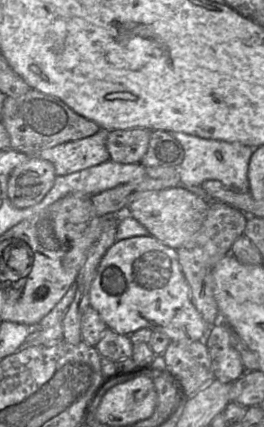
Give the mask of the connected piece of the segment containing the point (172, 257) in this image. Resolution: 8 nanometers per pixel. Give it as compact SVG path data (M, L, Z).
M150 235L116 241L107 250L91 283L89 299L108 328L120 335L147 328L166 334L171 341L205 342L211 327L191 301L177 250Z

